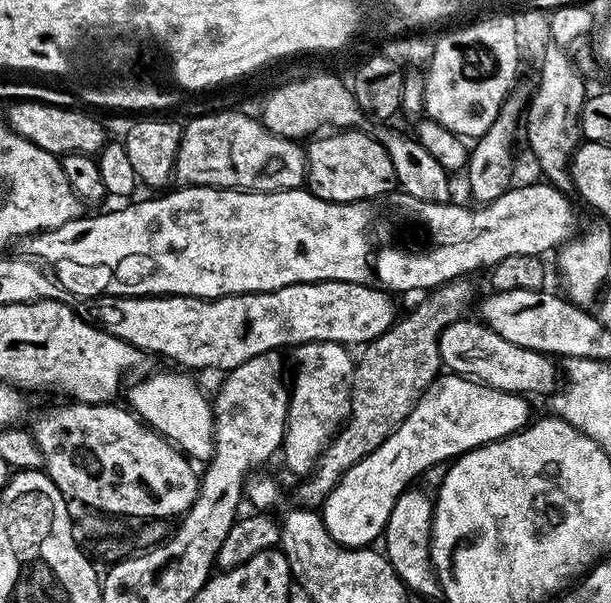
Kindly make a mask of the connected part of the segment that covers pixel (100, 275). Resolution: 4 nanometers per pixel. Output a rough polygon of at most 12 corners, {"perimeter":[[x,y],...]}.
{"perimeter":[[174,187],[20,241],[73,298],[432,290],[574,235],[566,193]]}

